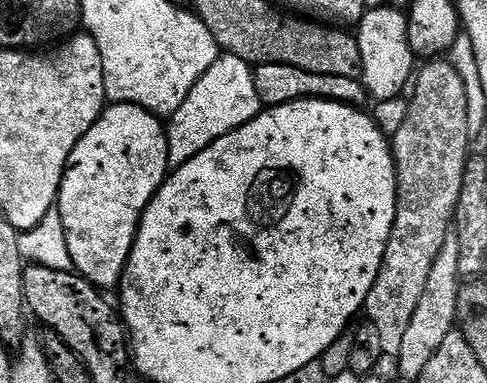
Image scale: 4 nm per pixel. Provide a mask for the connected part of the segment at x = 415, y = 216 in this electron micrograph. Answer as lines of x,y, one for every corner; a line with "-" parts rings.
445,59
430,60
422,67
414,80
414,97
409,101
410,118
391,141
398,179
397,213
381,273
377,273
365,304
366,322
377,329
381,349
387,357
401,353
401,340
405,329
409,329
409,321
413,321
413,313
417,313
417,301
425,293
429,272
441,253
441,245
452,234
471,146
467,133
467,95
461,75

